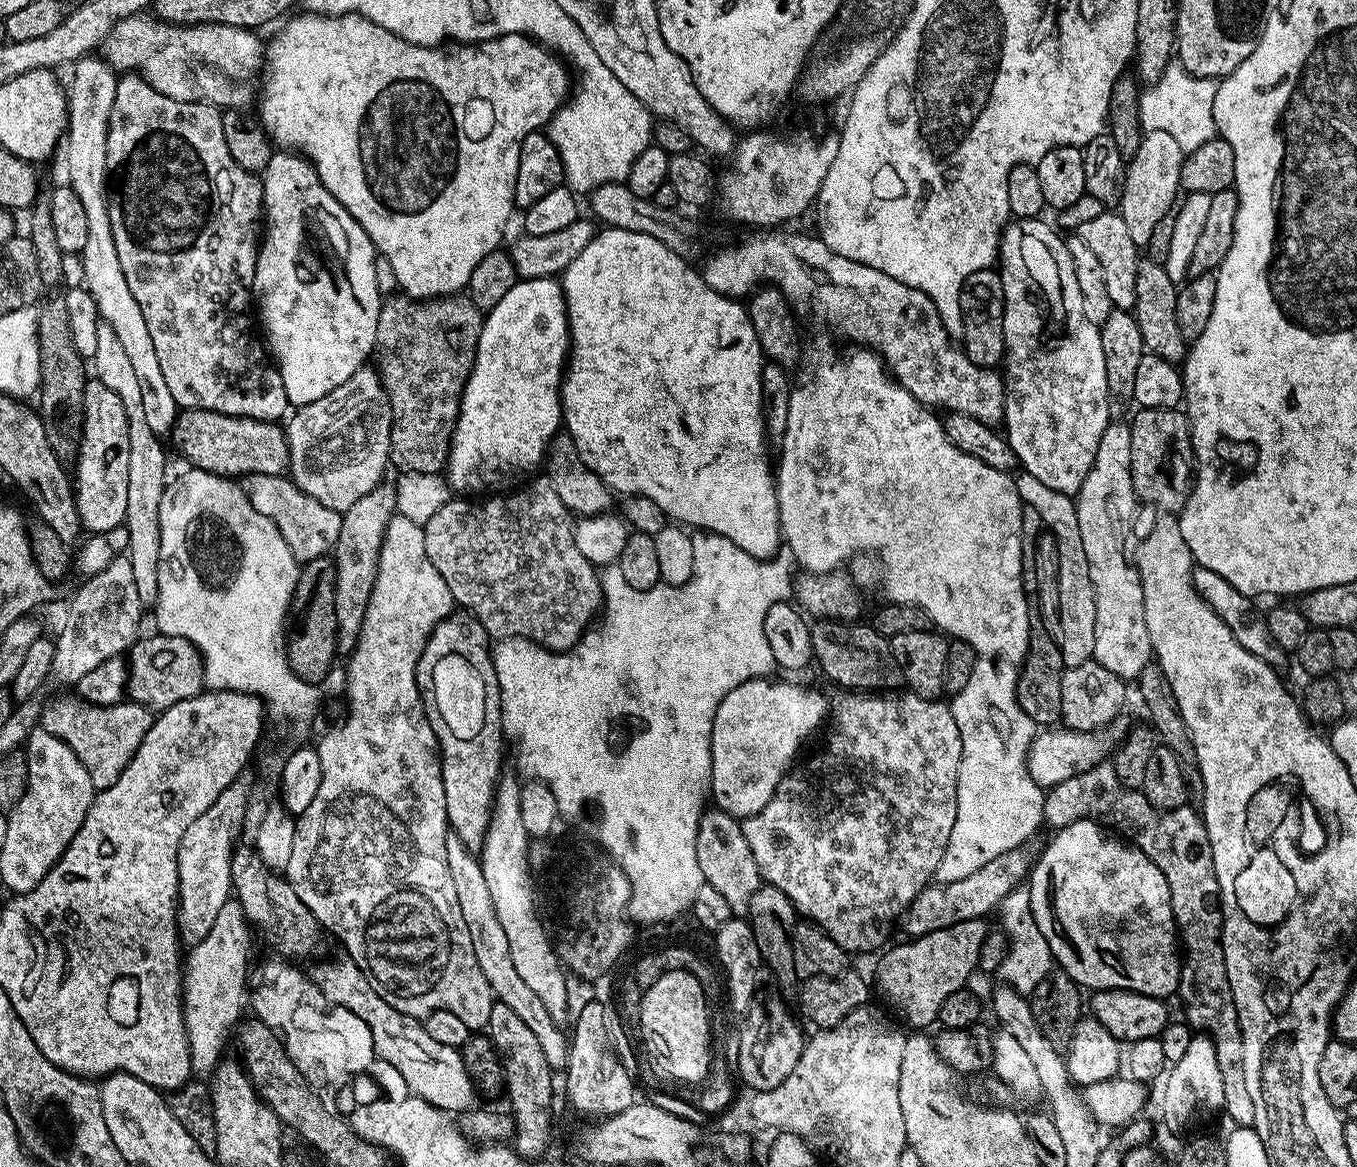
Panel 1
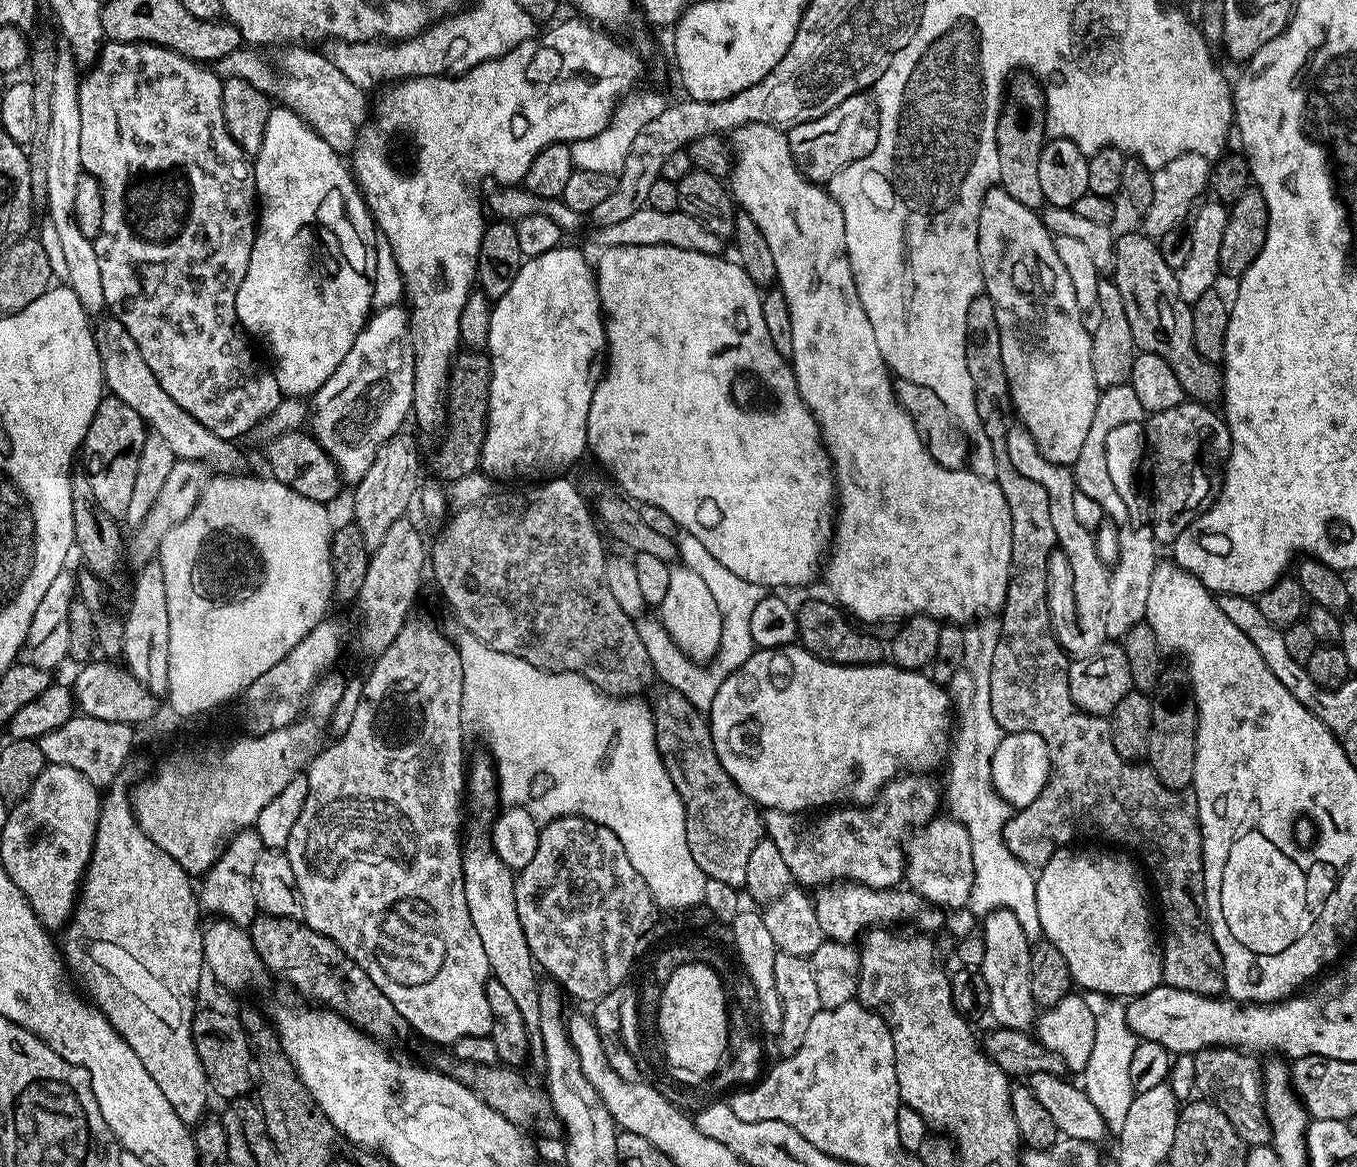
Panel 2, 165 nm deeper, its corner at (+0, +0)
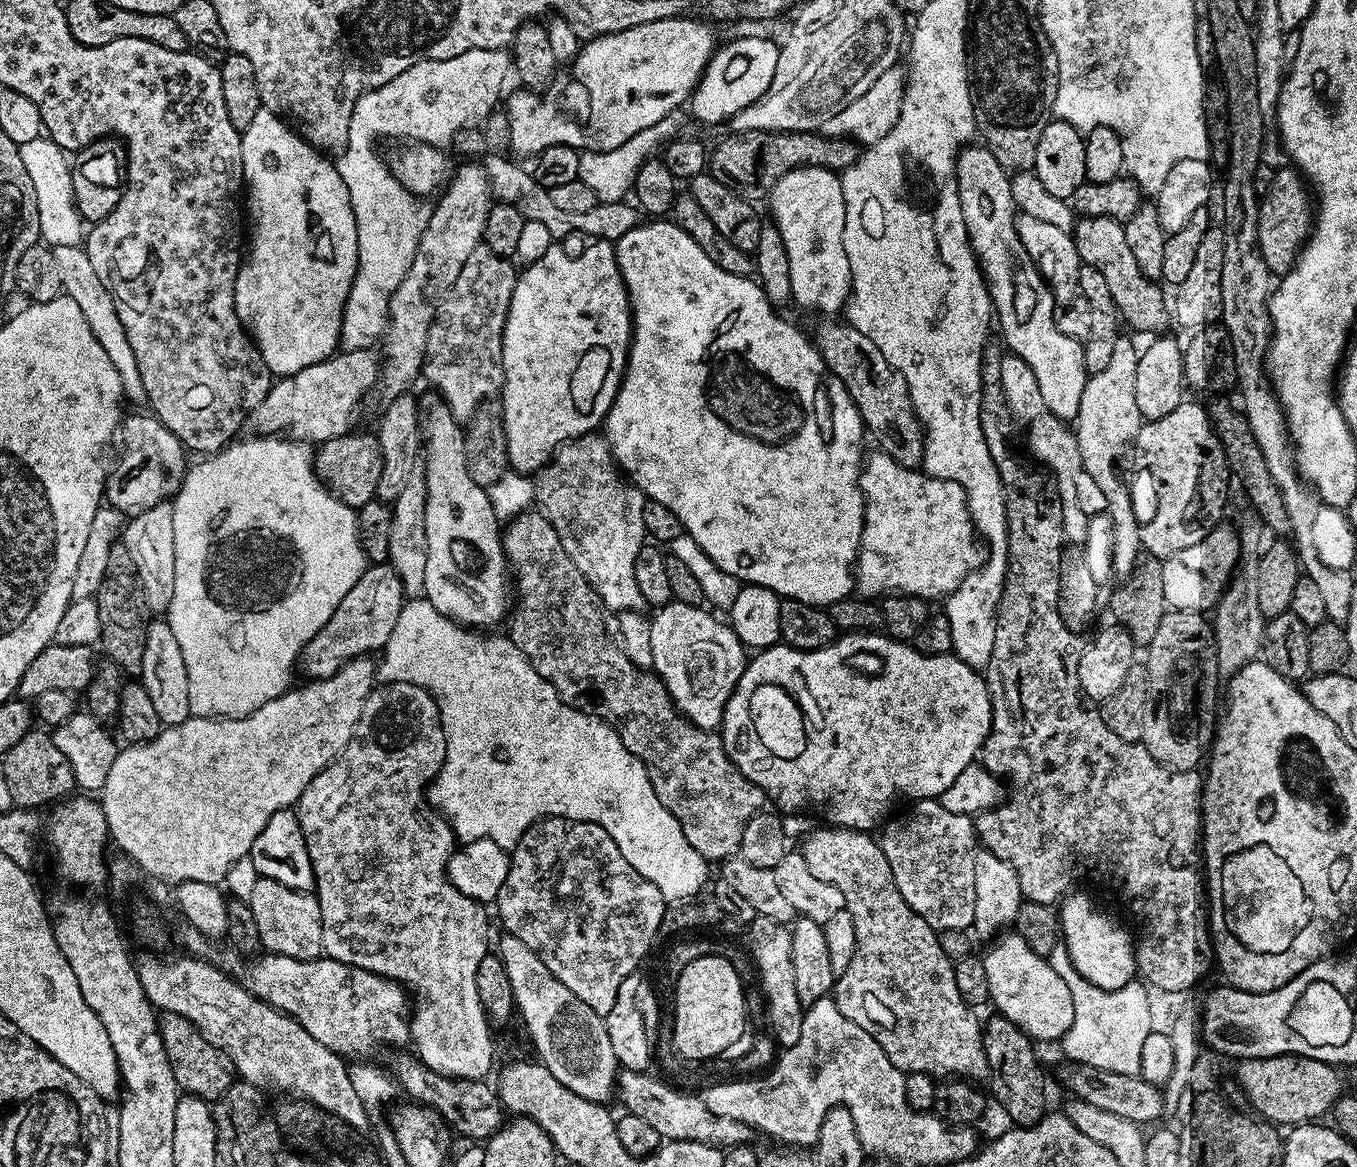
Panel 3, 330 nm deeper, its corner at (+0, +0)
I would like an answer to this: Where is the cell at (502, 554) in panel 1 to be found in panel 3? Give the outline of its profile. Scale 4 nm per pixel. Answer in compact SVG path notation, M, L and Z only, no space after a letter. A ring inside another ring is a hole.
M529 510L507 521L502 539L504 557L508 559L514 577L515 600L506 620L506 635L512 644L522 650L542 678L556 687L556 692L567 704L584 708L584 692L592 699L591 707L595 715L612 725L622 738L626 750L642 761L654 786L654 794L658 794L658 802L662 802L662 806L674 814L682 826L682 834L686 834L686 842L690 842L690 846L698 850L704 860L723 862L733 859L739 853L746 822L750 822L752 815L765 807L764 791L750 782L750 778L746 778L738 766L734 766L732 759L724 753L723 739L715 731L694 726L679 712L655 671L634 666L620 640L617 613L611 612L600 601L599 594L592 589L582 570L570 562L566 550L562 550L562 542L554 526L543 512Z

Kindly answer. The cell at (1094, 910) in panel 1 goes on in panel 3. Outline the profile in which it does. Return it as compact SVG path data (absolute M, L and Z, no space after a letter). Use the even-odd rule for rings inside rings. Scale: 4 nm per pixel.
M1076 890L1064 897L1058 908L1062 943L1068 948L1078 974L1104 991L1118 990L1137 979L1133 933L1119 928L1086 893Z

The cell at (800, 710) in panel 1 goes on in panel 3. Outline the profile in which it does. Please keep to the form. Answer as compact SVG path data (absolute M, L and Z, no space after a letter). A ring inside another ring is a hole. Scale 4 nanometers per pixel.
M853 631L851 634L837 635L831 644L813 652L804 652L801 648L792 648L781 642L772 648L757 651L753 656L756 657L753 660L751 657L745 663L742 678L738 678L738 686L730 694L724 707L724 753L732 759L734 766L738 766L738 770L742 770L746 778L750 778L750 782L764 791L771 803L773 800L777 804L775 807L781 813L816 808L817 814L824 819L821 821L829 825L853 830L872 830L876 823L879 825L889 815L888 807L899 796L905 796L908 802L935 800L940 797L946 786L950 786L950 782L954 782L954 778L958 778L958 774L962 774L962 770L966 770L966 766L970 766L981 755L984 740L992 730L992 699L988 693L988 681L977 669L962 662L955 654L927 656L911 643L894 640L887 634Z

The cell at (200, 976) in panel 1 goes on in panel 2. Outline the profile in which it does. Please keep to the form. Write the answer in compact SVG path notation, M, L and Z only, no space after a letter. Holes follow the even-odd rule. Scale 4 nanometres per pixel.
M255 827L241 828L227 841L220 859L204 873L198 884L198 903L205 913L213 912L216 918L234 922L247 929L257 918L256 895L254 894L254 866L260 853L265 851L262 838L258 838Z

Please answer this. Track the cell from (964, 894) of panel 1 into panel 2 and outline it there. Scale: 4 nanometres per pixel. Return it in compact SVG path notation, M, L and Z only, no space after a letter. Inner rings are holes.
M828 882L815 893L814 903L818 923L822 925L825 937L843 944L852 944L864 933L877 926L893 926L899 920L917 920L924 928L940 928L945 913L935 906L929 906L920 899L917 892L895 888L868 888L866 885L849 882Z

